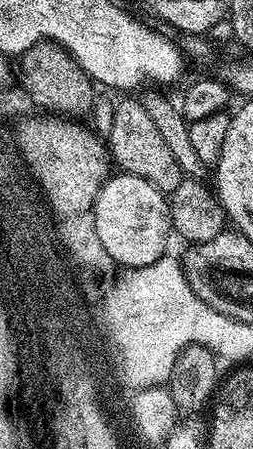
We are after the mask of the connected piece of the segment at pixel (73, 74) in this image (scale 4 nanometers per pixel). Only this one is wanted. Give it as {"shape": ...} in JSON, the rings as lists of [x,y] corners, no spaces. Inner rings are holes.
{"shape":[[[40,41],[32,44],[17,59],[16,70],[22,73],[22,86],[26,94],[35,102],[39,111],[50,116],[61,116],[66,120],[82,120],[94,106],[96,83],[80,68],[80,64],[63,46],[55,42]]]}

